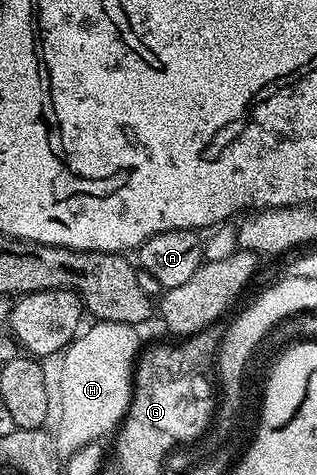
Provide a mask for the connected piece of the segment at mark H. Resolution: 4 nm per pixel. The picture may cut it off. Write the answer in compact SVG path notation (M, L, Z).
M102 320L92 323L92 327L85 333L85 331L75 338L73 342L66 348L63 357L64 361L60 369L60 405L62 407L60 411L60 417L58 419L58 427L54 429L54 440L56 441L57 453L61 458L68 459L80 448L86 447L87 444L97 442L101 440L101 436L106 432L113 432L122 421L123 416L126 415L126 411L130 406L131 397L133 395L133 369L136 365L136 358L142 349L140 345L140 337L137 333L139 331L133 324L120 323L120 322L104 322Z

